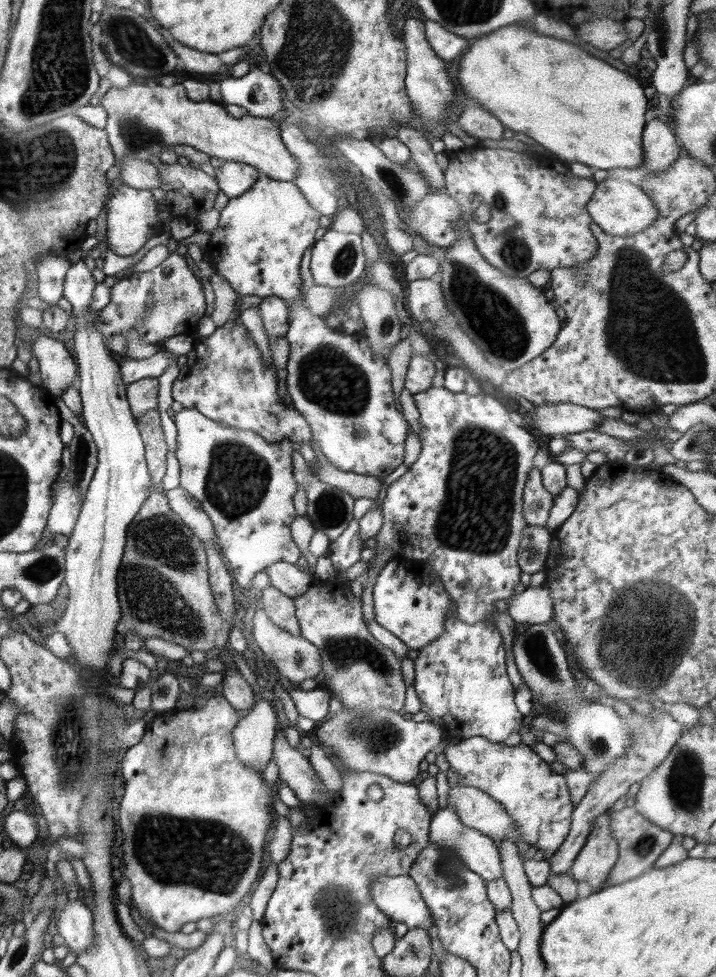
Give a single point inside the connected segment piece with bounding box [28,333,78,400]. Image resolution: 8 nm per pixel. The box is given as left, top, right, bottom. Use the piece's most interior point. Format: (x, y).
(58, 369)

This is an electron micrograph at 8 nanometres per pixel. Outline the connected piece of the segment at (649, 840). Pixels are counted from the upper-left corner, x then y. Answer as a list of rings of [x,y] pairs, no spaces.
[[[626,806],[618,812],[609,811],[608,814],[610,817],[609,828],[619,846],[619,857],[610,870],[606,882],[601,886],[602,889],[628,882],[650,870],[660,854],[668,848],[675,835],[644,818],[634,807]]]

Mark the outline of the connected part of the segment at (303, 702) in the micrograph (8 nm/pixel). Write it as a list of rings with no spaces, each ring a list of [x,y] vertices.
[[[321,685],[310,691],[296,690],[290,688],[291,699],[294,701],[296,710],[300,716],[316,721],[324,721],[329,716],[328,703],[332,696],[328,689]]]

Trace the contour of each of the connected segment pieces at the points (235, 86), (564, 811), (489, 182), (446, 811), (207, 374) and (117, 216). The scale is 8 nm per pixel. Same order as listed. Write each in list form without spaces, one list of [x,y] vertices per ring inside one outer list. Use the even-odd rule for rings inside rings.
[[[251,67],[246,76],[220,78],[222,103],[237,104],[250,115],[272,118],[283,110],[283,88],[267,69]]]
[[[483,736],[449,743],[442,753],[451,770],[461,774],[464,785],[483,790],[497,800],[514,821],[514,836],[518,843],[526,847],[536,846],[548,861],[568,836],[571,814],[575,809],[565,776],[554,773],[548,762],[524,745],[512,748],[493,743]]]
[[[470,147],[462,148],[460,152],[447,151],[447,155],[450,162],[444,170],[445,192],[457,200],[476,248],[494,268],[507,276],[527,279],[528,274],[538,269],[551,271],[556,267],[574,268],[586,264],[597,253],[598,241],[590,230],[593,220],[587,211],[588,201],[597,185],[594,179],[577,177],[567,162],[553,155],[548,158],[504,148],[471,150]],[[482,204],[490,210],[490,218],[484,223],[478,222],[480,212],[475,211]]]
[[[447,805],[433,813],[429,826],[429,840],[440,848],[453,850],[470,870],[479,874],[485,881],[502,877],[500,853],[494,840],[482,834],[480,830],[462,824],[452,806]]]
[[[231,318],[222,326],[210,327],[206,337],[199,338],[194,348],[197,361],[188,367],[182,380],[174,381],[173,400],[180,402],[183,408],[196,409],[216,422],[253,430],[266,442],[290,439],[296,444],[310,444],[313,440],[310,425],[294,407],[284,403],[276,368],[265,363],[260,349],[242,323],[236,323]],[[240,372],[242,383],[238,378]]]
[[[122,184],[107,204],[107,241],[106,244],[118,256],[132,256],[152,238],[164,231],[162,221],[158,217],[156,199],[150,190],[138,190]]]

